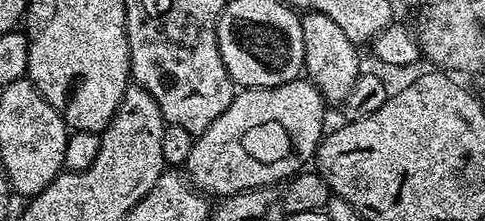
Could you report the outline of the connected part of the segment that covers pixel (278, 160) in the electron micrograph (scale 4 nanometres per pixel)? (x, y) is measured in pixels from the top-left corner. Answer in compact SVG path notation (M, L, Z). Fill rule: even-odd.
M301 77L281 86L244 88L234 94L231 105L204 133L196 136L191 154L183 164L186 176L198 191L211 197L224 197L251 188L280 184L298 174L308 164L306 162L314 158L325 133L325 110L326 101L317 87Z

